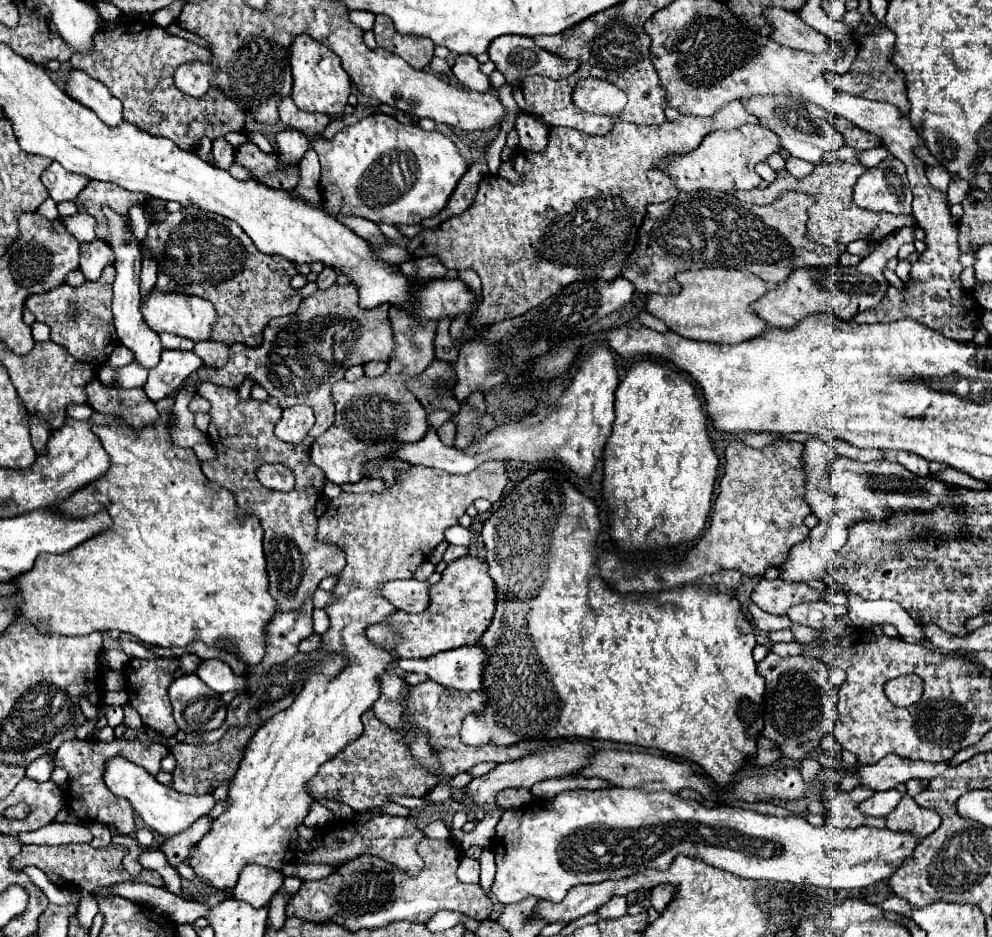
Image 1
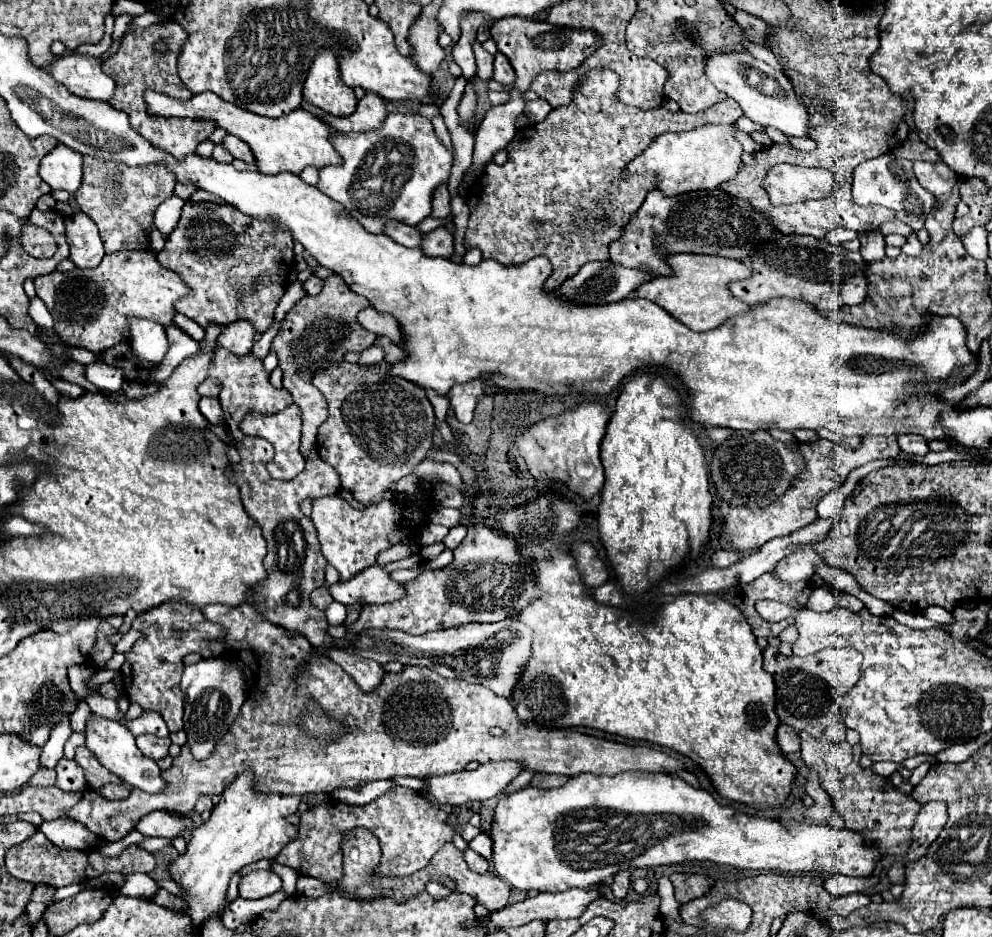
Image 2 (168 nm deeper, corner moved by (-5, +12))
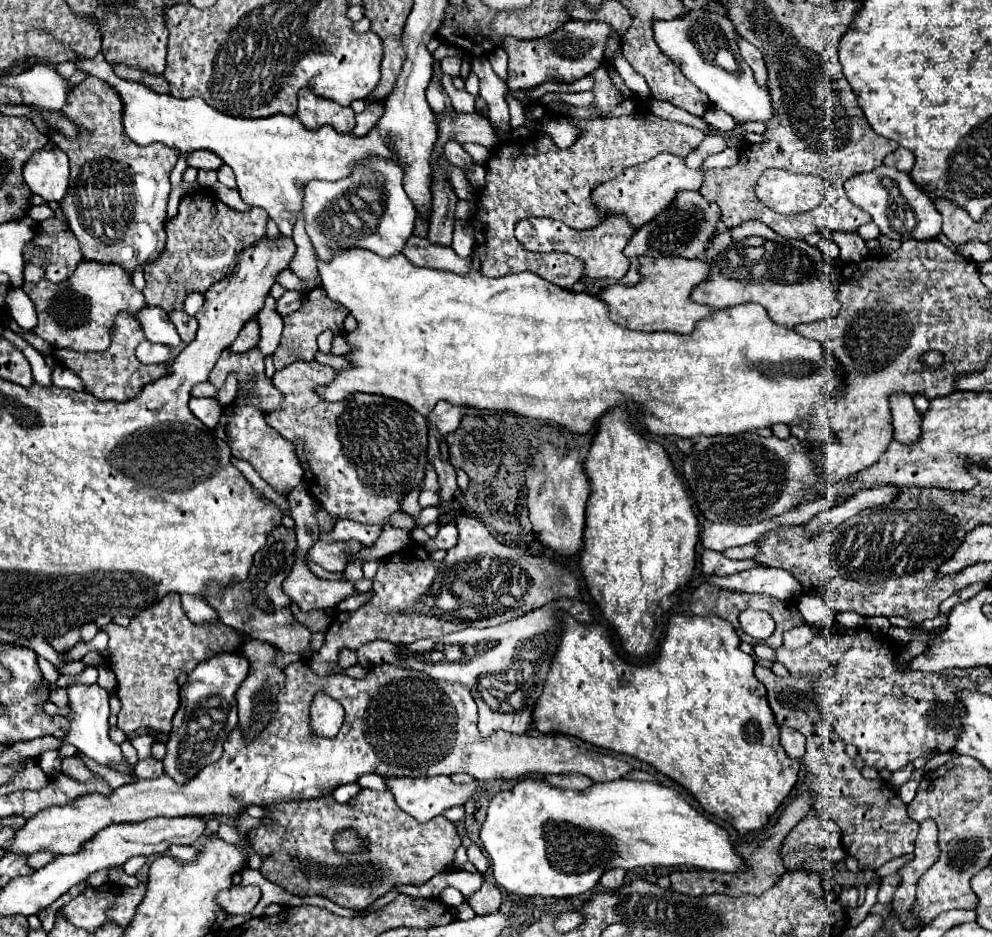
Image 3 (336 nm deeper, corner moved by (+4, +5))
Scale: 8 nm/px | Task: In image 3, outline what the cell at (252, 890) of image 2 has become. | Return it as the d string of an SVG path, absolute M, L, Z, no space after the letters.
M233 885L231 889L225 889L221 891L221 895L217 895L217 905L225 909L229 915L247 915L253 911L259 897L261 897L259 887Z

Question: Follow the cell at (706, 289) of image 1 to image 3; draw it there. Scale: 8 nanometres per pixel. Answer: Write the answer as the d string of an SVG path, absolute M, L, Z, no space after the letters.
M643 255L639 263L641 279L637 285L621 285L615 283L605 291L599 291L597 297L605 301L609 307L611 319L625 327L637 331L671 331L671 333L689 333L693 331L695 323L711 313L707 305L699 305L691 301L691 291L697 287L705 277L709 267L699 259L683 259L683 257L661 257L653 259Z

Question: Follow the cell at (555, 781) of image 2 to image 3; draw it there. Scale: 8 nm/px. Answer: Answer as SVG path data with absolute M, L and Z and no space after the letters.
M547 775L545 781L563 789L587 789L593 785L593 781L585 775Z

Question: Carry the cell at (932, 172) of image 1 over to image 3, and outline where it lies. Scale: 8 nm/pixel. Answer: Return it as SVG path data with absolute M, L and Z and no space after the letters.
M897 147L897 151L891 151L891 153L885 157L883 163L889 165L889 167L895 167L895 169L899 169L899 171L909 173L909 171L913 169L913 161L915 161L915 157L913 157L913 153L911 153L909 149Z

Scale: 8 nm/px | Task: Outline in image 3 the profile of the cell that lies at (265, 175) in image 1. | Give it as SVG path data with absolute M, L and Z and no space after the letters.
M193 151L187 155L187 165L195 169L219 169L221 163L223 161L209 151Z

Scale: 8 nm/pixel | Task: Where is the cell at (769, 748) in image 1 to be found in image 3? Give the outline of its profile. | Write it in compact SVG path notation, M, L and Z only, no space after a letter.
M781 727L781 745L793 759L801 759L805 755L805 737L791 727Z

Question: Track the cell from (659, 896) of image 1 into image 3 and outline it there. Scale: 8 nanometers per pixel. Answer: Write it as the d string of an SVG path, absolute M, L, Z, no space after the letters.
M807 791L803 795L799 795L797 799L793 799L781 813L781 817L777 819L777 823L771 829L763 829L763 835L751 843L741 843L735 847L737 853L741 853L741 859L745 859L745 867L741 871L735 873L719 873L719 871L701 871L701 869L685 869L685 871L673 871L669 875L671 879L671 887L683 895L693 895L693 897L701 897L701 895L711 895L711 893L725 893L731 897L739 897L739 895L761 895L765 893L769 887L773 887L773 883L785 873L783 861L779 857L779 849L783 839L787 837L787 833L809 813L811 805L815 801L813 791Z

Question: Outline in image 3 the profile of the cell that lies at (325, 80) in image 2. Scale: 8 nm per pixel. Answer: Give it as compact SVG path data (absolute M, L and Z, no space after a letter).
M307 87L299 91L297 117L311 131L331 125L337 133L351 133L355 127L355 113L351 107L343 107L335 101L321 99L313 95L313 91Z

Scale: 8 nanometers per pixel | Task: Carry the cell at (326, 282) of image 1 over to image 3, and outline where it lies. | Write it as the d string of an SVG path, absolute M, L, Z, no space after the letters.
M285 291L285 295L281 299L277 299L277 305L275 305L275 311L285 317L289 313L293 313L297 307L301 305L301 293L297 291Z

